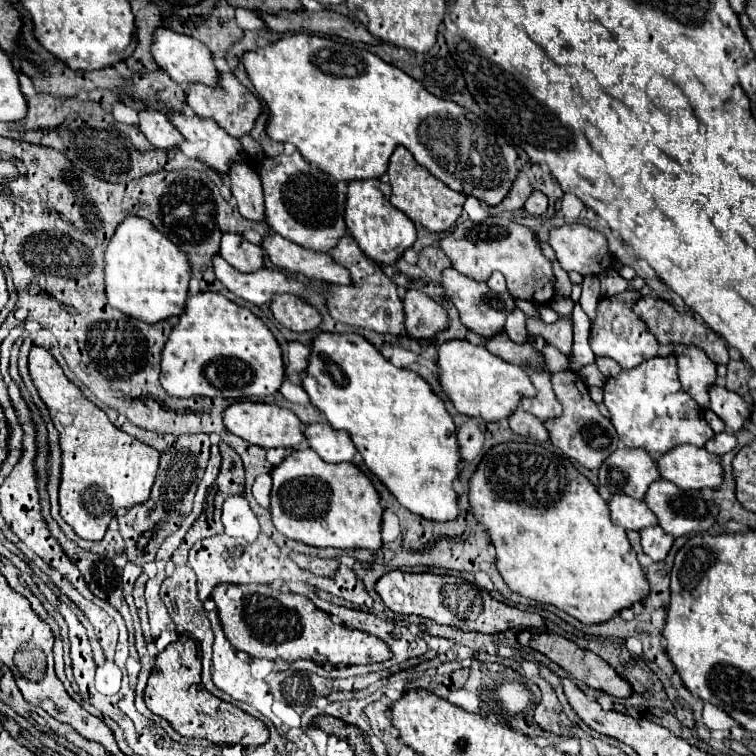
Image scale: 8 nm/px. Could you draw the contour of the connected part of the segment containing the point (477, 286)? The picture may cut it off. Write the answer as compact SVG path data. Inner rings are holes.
M453 268L443 270L443 274L441 274L441 286L443 286L445 296L455 304L461 322L471 332L475 332L479 336L485 336L485 338L501 332L507 314L515 308L515 302L513 302L511 294L499 294L499 296L495 296L485 282L477 282L473 278L467 278L465 274L459 274Z

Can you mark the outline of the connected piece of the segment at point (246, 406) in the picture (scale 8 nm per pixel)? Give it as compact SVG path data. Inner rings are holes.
M235 402L227 410L223 410L223 424L231 434L261 448L293 448L303 440L303 426L299 418L291 410L279 408L275 404Z

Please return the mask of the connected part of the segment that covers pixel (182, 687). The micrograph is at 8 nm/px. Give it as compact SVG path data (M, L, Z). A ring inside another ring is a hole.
M179 636L177 642L159 652L153 670L145 688L145 704L153 714L165 718L181 736L205 738L213 744L241 744L245 748L261 746L269 740L269 730L261 720L215 698L201 686L201 658L197 644L191 638Z

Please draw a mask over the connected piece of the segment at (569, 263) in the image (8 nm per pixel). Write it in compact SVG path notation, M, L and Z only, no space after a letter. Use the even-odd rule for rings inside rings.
M577 222L577 224L563 224L561 228L553 228L549 232L549 244L557 254L557 260L563 270L579 272L579 274L599 274L613 264L613 256L607 248L607 240L601 232Z

